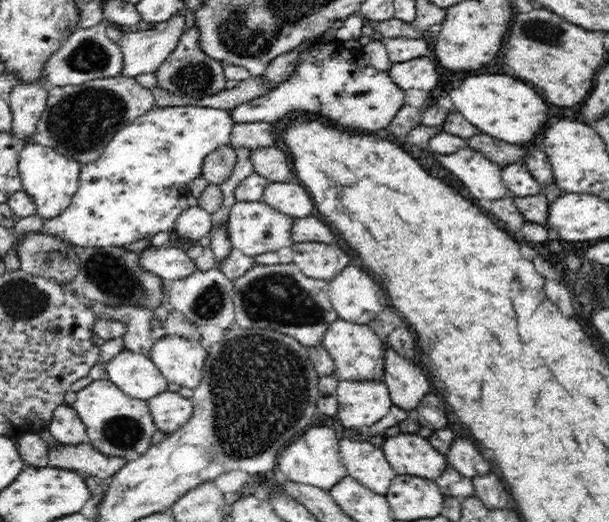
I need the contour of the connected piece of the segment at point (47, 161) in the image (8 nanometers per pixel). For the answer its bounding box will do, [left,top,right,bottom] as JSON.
[19,142,82,220]

